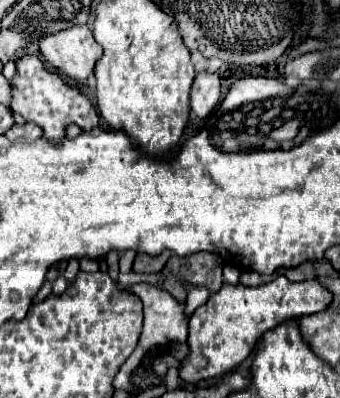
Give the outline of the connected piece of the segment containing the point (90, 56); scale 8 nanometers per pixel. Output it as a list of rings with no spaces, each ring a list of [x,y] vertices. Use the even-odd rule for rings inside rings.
[[[86,25],[48,35],[40,41],[40,51],[52,67],[60,69],[66,77],[80,85],[84,85],[94,73],[96,61],[102,55],[102,47],[96,43]]]

